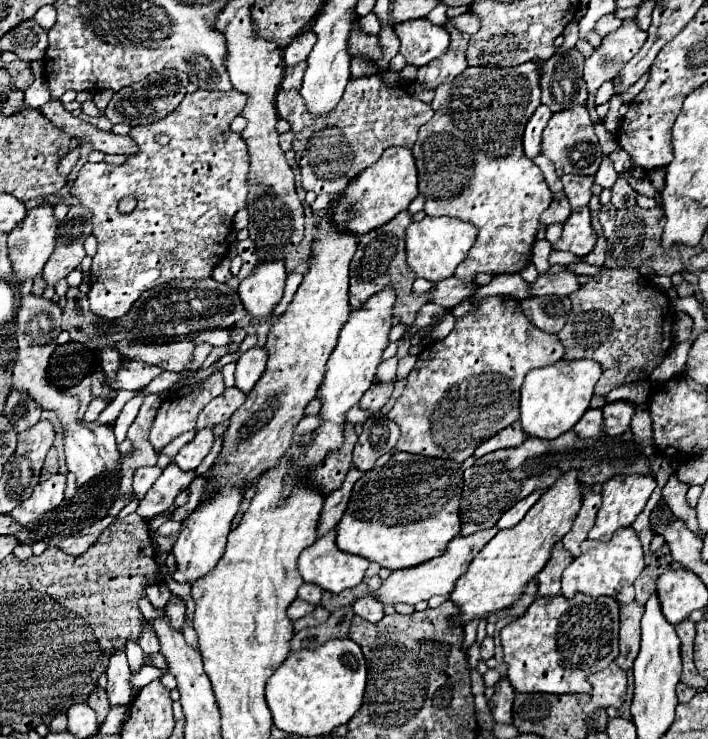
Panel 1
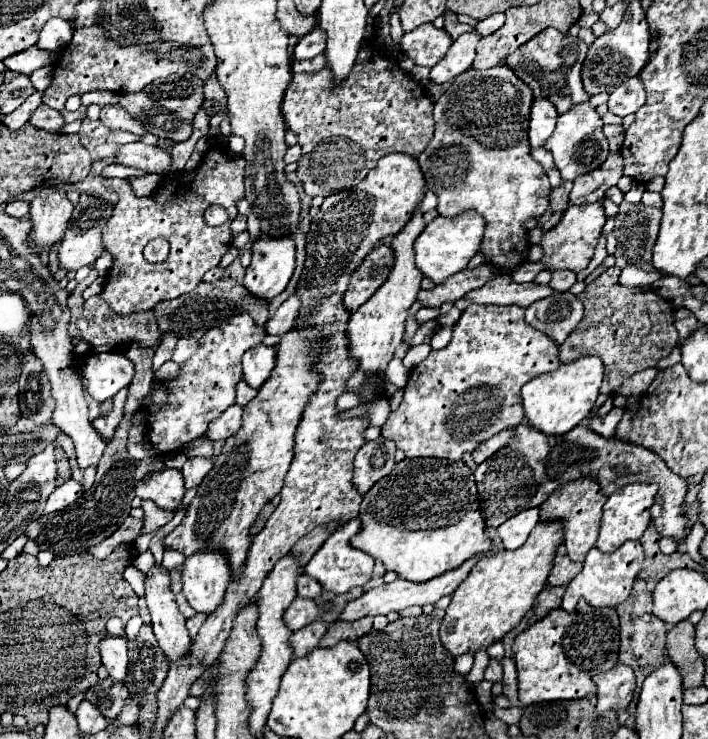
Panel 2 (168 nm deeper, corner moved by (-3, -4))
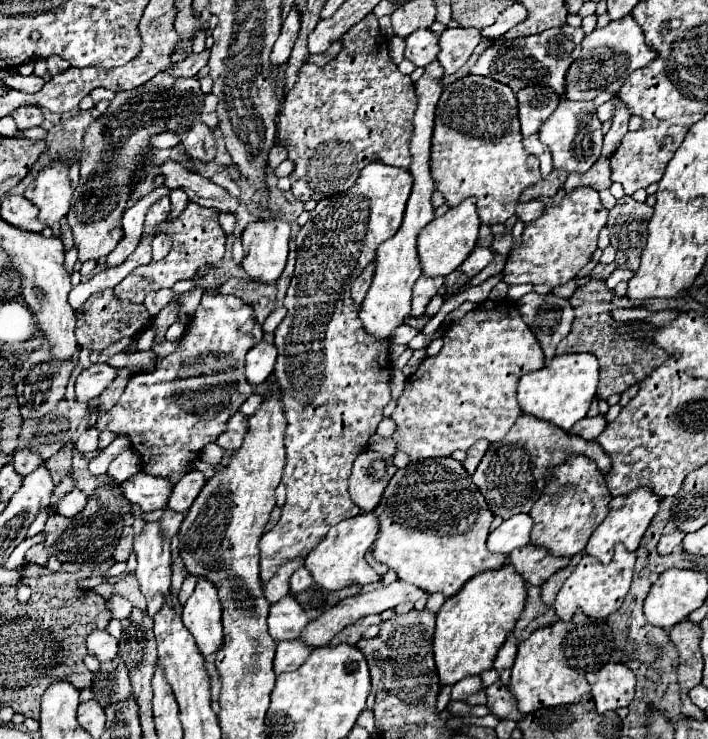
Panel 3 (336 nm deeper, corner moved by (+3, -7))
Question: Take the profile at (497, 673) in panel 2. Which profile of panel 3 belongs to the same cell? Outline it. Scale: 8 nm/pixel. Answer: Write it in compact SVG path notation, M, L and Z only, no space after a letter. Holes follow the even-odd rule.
M500 681L490 685L486 689L486 695L488 695L488 709L490 713L498 715L500 719L514 719L518 721L522 715L518 713L518 707L516 707L516 699L514 695L508 691L508 687L504 687Z

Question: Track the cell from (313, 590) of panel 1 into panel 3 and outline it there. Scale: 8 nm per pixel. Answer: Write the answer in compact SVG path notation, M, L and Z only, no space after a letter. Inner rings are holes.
M300 567L294 571L294 575L290 577L290 593L298 595L300 591L306 591L306 587L312 585L312 575L306 571L306 567Z

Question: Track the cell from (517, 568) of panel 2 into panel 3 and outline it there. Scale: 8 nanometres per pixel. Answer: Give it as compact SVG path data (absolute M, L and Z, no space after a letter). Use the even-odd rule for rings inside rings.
M506 563L494 571L474 575L452 597L446 599L436 617L434 659L442 685L456 683L468 675L478 675L492 667L502 643L508 639L526 605L526 579Z

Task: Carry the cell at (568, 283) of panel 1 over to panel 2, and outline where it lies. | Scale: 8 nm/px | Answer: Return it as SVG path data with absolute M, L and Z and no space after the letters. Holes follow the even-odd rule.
M500 274L500 276L496 276L496 280L492 280L492 284L472 290L472 292L468 292L468 296L456 300L454 306L460 310L468 308L470 304L496 304L496 306L516 304L516 306L528 308L532 302L542 300L550 294L552 294L550 286L538 286L534 282L516 284L516 282L512 282L510 276Z

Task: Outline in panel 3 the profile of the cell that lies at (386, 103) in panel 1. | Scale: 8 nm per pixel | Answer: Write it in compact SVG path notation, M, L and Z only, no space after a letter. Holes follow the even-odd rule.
M374 13L366 15L366 19L358 21L354 27L350 27L350 31L346 31L346 35L342 35L342 51L338 57L334 57L330 63L326 63L324 67L318 67L318 65L304 65L298 73L298 81L294 83L294 87L286 93L284 97L284 103L282 103L282 109L280 109L280 115L278 115L278 143L284 145L288 149L288 157L294 161L294 171L290 173L290 181L292 181L292 193L298 201L320 201L320 199L326 199L330 195L336 195L336 193L344 193L346 189L350 189L350 185L354 185L354 181L358 179L360 171L374 163L374 161L382 161L386 165L398 165L398 167L404 167L408 169L410 163L412 163L412 155L408 151L410 147L410 139L412 139L412 133L414 133L414 125L412 125L412 117L414 117L414 111L416 111L416 93L414 93L414 83L410 77L402 75L396 67L396 63L392 63L390 55L388 55L388 39L380 33L380 25L378 25L378 17Z

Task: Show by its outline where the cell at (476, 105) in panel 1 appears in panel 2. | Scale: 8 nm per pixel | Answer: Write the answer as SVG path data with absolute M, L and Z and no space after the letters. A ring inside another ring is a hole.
M496 66L488 70L466 70L434 104L436 132L428 148L418 156L418 164L426 178L428 190L438 196L438 212L442 216L458 216L474 208L486 220L486 232L482 240L482 252L486 262L492 262L498 270L516 270L526 262L526 248L510 246L530 246L526 240L524 222L536 220L548 208L550 182L544 168L530 156L528 142L528 118L532 106L532 90L516 80L510 68Z

